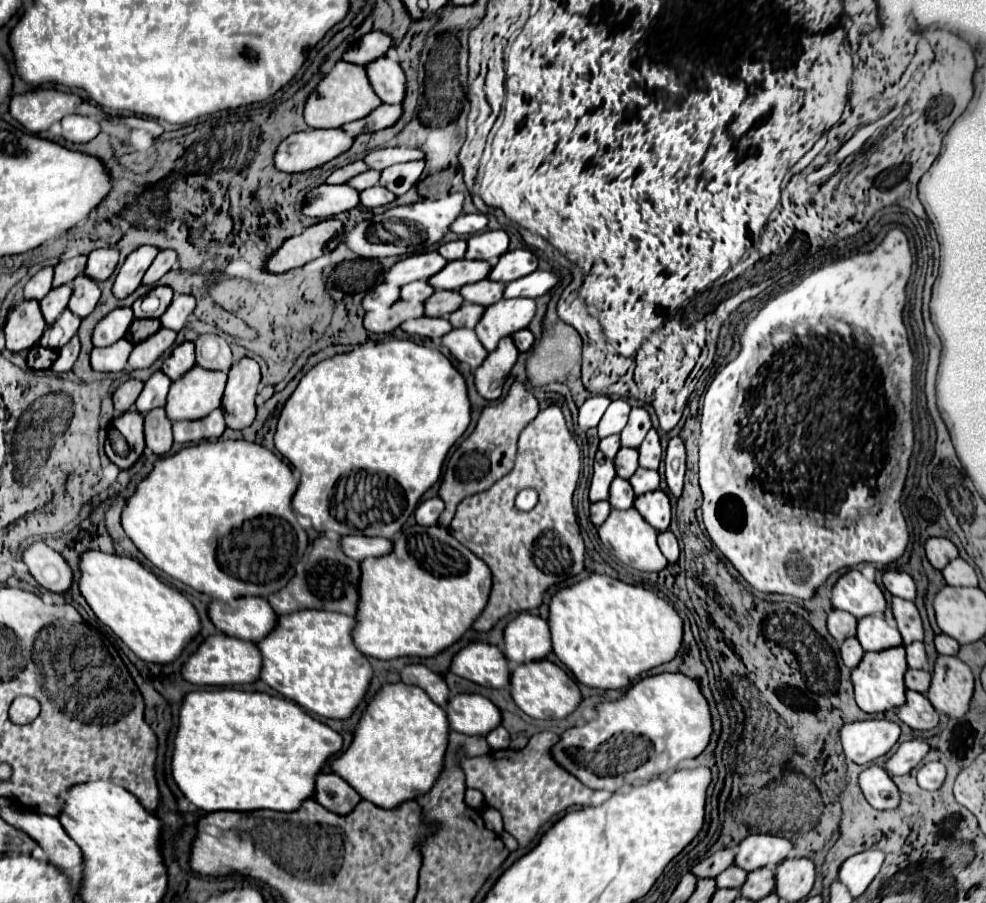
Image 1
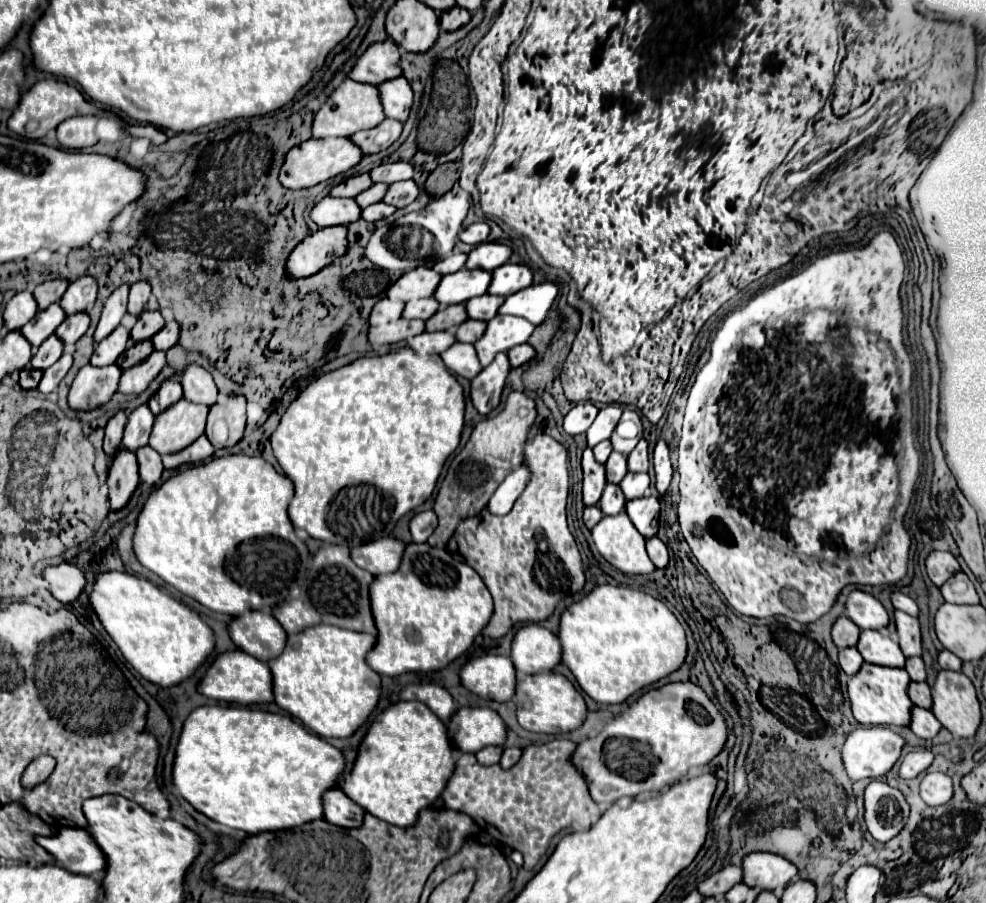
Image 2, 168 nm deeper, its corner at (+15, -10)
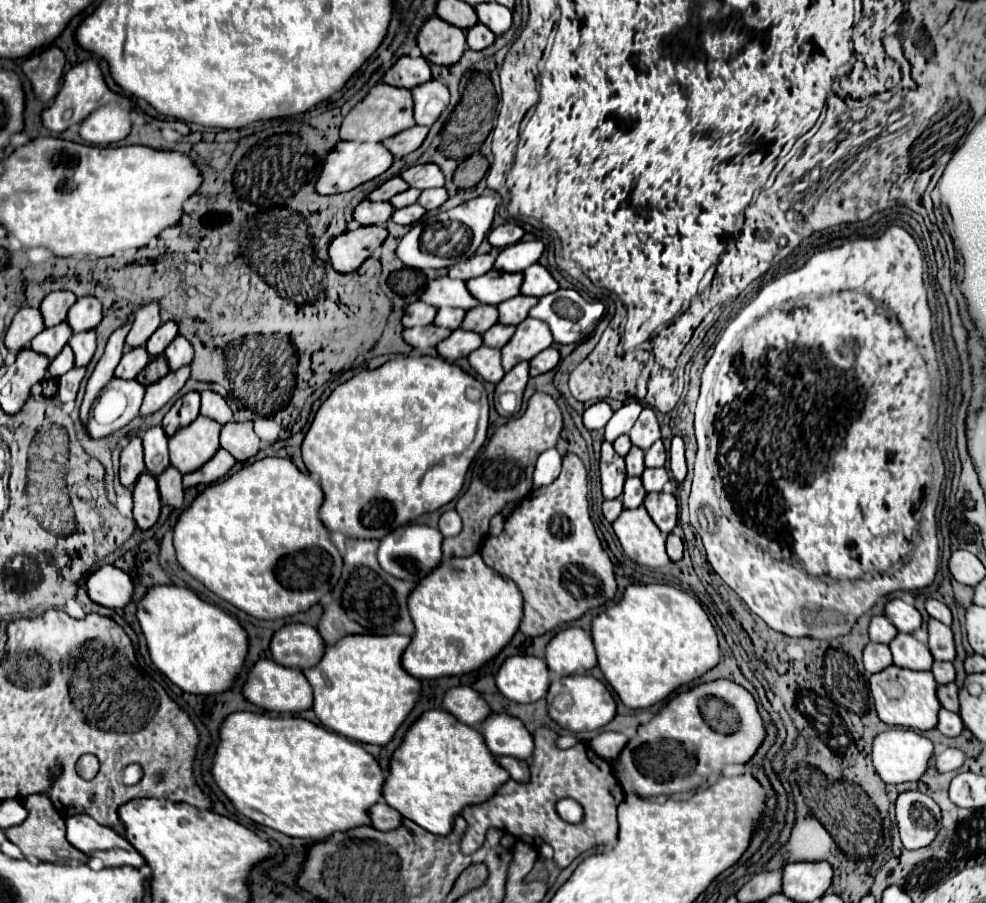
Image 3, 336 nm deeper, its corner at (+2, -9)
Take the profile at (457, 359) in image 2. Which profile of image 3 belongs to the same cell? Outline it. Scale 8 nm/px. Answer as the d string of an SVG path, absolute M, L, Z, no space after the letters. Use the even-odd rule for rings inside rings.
M483 345L477 351L473 351L473 355L469 355L469 363L489 383L497 385L505 375L505 371L501 367L501 351L499 349Z

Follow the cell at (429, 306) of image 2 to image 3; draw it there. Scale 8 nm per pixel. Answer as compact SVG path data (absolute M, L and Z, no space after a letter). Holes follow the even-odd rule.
M443 307L437 311L437 319L435 319L435 325L439 327L447 327L451 331L455 331L461 321L465 317L465 311L463 309L451 309L451 307Z

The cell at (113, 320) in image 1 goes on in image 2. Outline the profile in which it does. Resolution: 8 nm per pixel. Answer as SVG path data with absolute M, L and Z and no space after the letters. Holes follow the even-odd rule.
M120 324L120 328L116 328L112 334L108 334L94 350L90 364L92 366L108 366L114 364L116 358L120 356L120 352L124 352L124 348L128 346L130 340L130 330L126 326Z

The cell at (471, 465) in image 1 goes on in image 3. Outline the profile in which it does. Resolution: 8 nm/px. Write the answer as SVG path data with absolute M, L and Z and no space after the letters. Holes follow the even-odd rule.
M535 393L529 399L527 411L521 417L511 419L509 423L501 425L495 431L495 435L489 439L489 443L473 463L473 477L467 493L457 501L455 509L463 519L463 531L457 537L445 539L445 547L443 547L445 557L473 555L487 535L491 517L501 513L505 505L515 503L517 499L523 499L525 495L529 495L533 487L535 461L543 451L557 445L561 431L563 431L561 409L547 393Z

